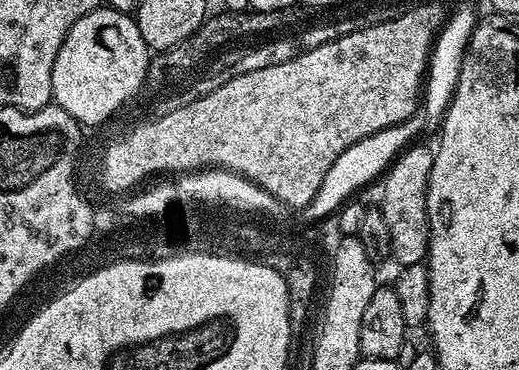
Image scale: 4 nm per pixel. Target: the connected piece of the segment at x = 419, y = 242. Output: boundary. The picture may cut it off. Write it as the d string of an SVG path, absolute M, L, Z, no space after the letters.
M414 144L403 150L390 163L381 179L382 219L388 226L389 253L398 257L399 267L419 265L426 257L426 247L430 245L430 225L426 219L426 189L434 163L434 150L431 147L418 145Z

